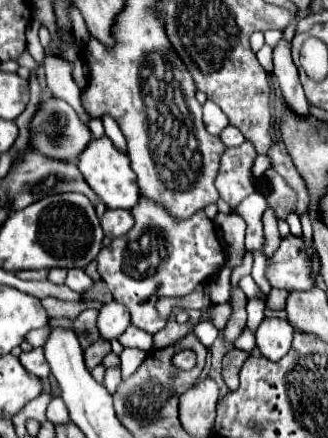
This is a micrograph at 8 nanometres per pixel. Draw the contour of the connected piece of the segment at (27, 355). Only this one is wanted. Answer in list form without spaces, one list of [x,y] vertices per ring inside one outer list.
[[[33,348],[33,350],[29,350],[29,352],[21,352],[19,360],[21,360],[23,368],[25,368],[29,374],[33,374],[33,376],[37,376],[37,378],[41,378],[41,380],[45,380],[45,378],[49,376],[49,364],[47,364],[47,360],[45,360],[45,356],[43,356],[43,350]]]

